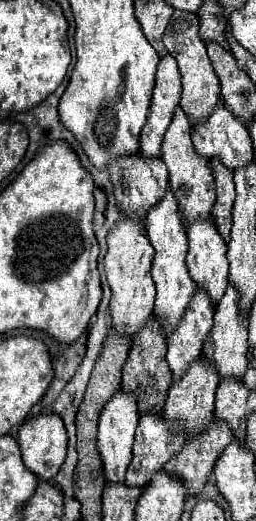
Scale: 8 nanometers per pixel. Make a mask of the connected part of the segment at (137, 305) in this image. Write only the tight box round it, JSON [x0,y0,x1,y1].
[105,221,153,339]

